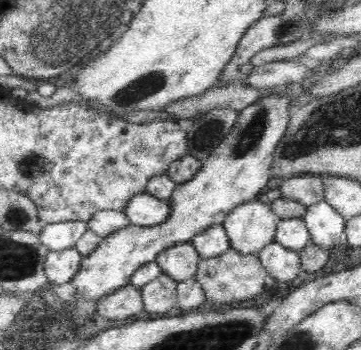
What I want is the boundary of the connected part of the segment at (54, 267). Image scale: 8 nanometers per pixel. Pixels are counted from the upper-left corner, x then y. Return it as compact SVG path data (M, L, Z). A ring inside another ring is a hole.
M74 247L47 253L45 274L49 284L59 285L70 282L81 268L83 257L84 255Z

